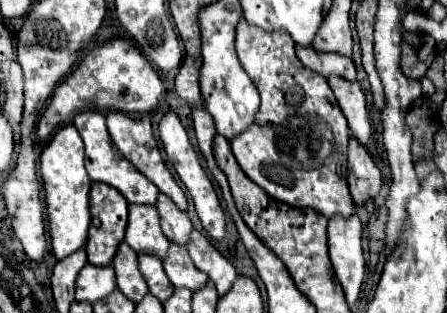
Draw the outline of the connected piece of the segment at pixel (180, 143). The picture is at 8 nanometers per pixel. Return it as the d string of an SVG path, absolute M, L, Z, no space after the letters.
M169 111L169 113L161 119L161 123L159 123L159 137L161 137L163 149L165 149L165 153L167 153L167 159L171 161L171 165L173 165L173 169L177 171L179 179L183 181L183 185L187 187L187 191L189 191L191 197L193 197L193 203L195 203L197 215L199 215L199 219L201 219L201 223L203 223L203 229L205 229L215 241L221 241L221 239L225 237L225 215L223 215L223 209L221 209L221 205L219 205L219 199L217 199L217 195L215 195L215 189L213 189L209 177L205 175L205 171L203 171L203 167L201 167L201 163L199 163L199 157L197 157L193 145L189 143L189 137L187 137L187 133L185 133L185 129L183 129L179 117L177 117L173 111Z

